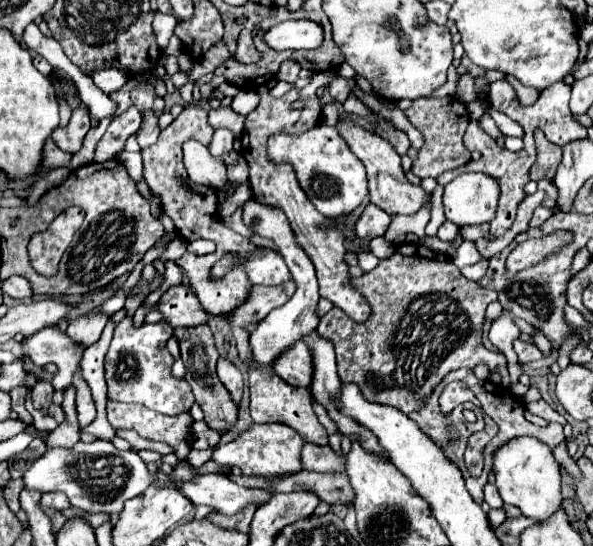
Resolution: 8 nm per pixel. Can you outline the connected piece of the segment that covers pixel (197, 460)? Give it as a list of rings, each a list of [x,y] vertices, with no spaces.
[[[217,446],[205,449],[203,451],[191,449],[186,459],[191,465],[193,465],[196,468],[199,468],[212,458],[212,455],[216,448]]]

